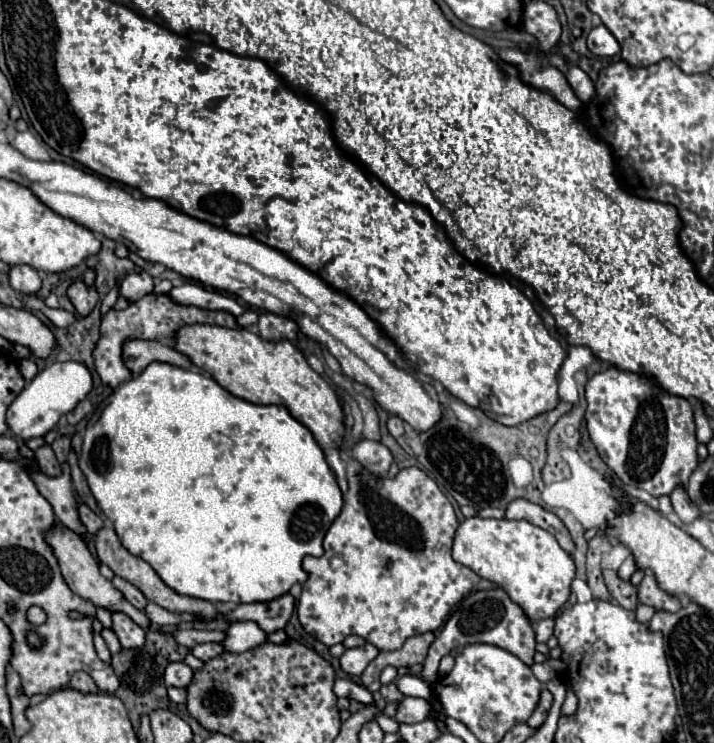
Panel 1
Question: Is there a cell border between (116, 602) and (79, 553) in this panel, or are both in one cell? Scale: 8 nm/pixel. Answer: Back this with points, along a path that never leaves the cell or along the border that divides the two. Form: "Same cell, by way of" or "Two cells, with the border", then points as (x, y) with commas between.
Same cell, by way of (93, 580)

